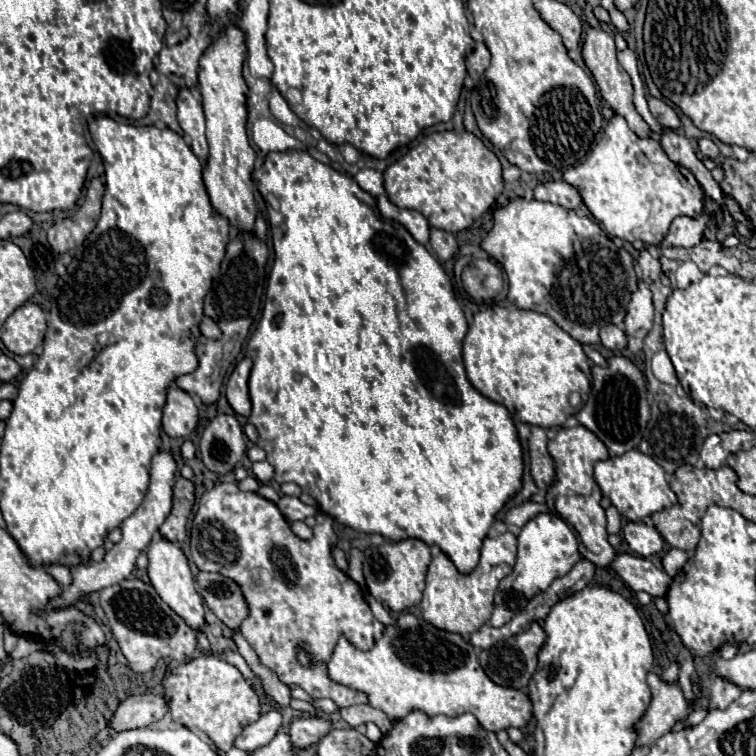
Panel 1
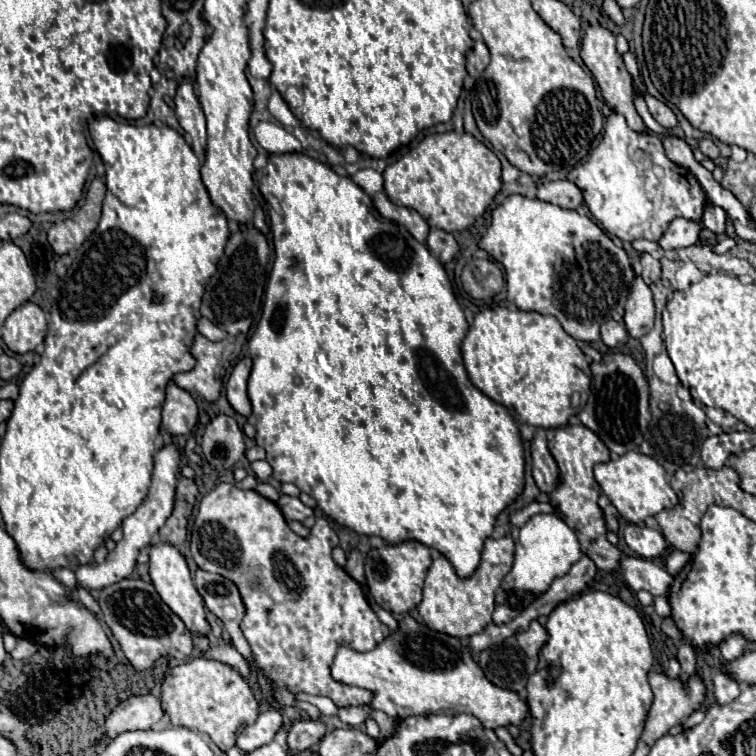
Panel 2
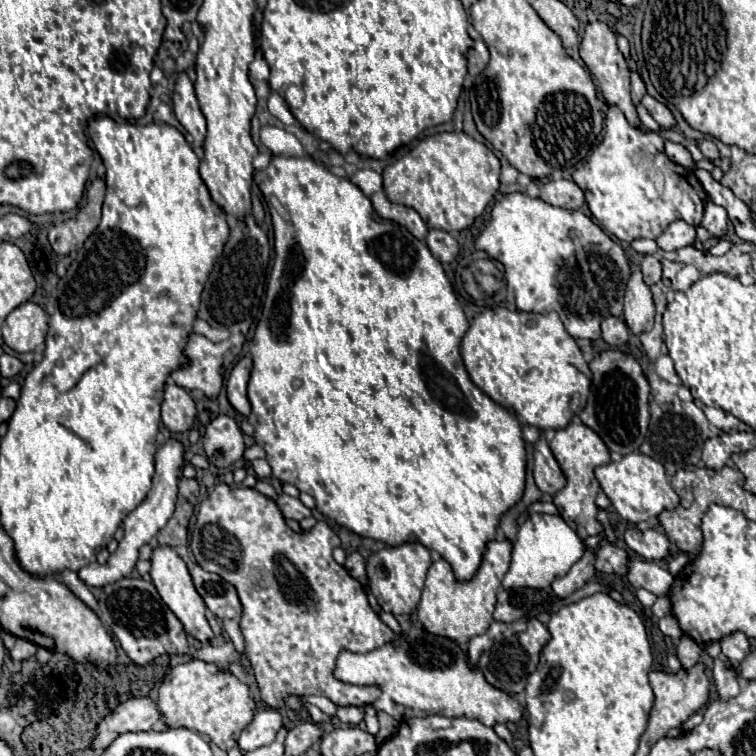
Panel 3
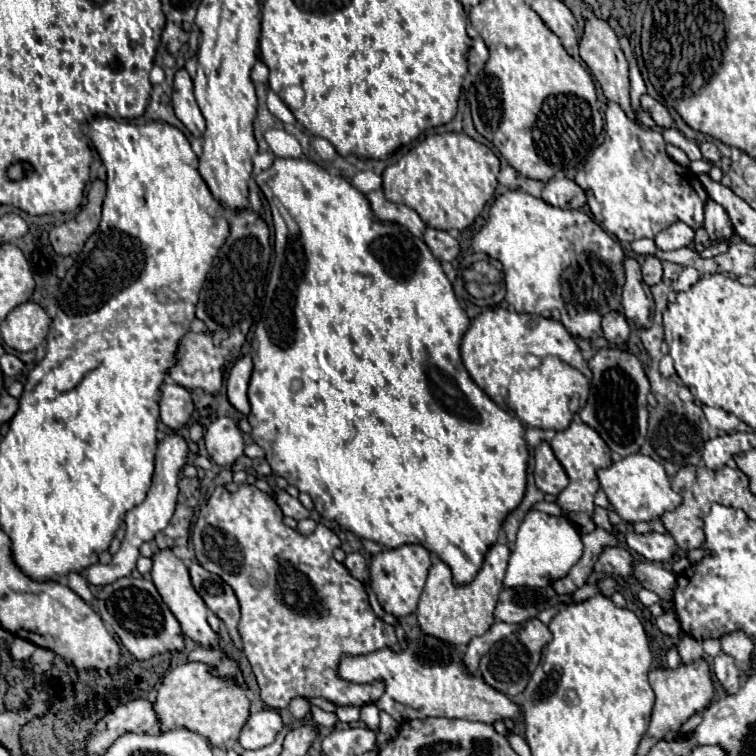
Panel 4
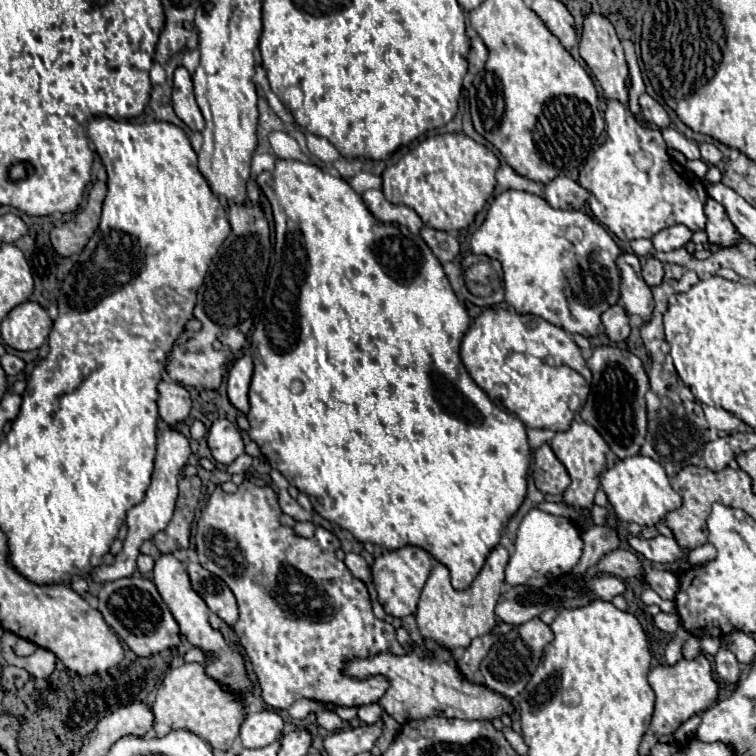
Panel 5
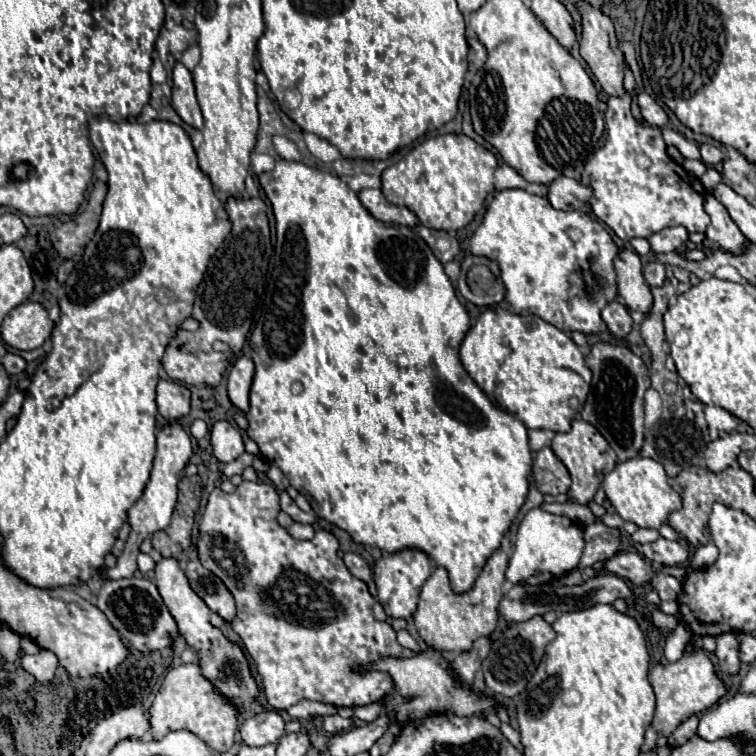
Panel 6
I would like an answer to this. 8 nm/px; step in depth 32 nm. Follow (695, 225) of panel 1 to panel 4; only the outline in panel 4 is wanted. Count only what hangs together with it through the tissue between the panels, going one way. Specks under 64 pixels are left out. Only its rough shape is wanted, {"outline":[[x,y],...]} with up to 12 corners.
{"outline":[[672,224],[654,238],[658,250],[692,244],[692,228]]}

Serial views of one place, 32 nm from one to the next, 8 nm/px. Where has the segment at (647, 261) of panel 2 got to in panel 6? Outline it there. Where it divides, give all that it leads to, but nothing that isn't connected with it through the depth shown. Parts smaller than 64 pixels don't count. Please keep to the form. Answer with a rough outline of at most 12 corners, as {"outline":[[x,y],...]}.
{"outline":[[648,262],[644,278],[650,286],[662,286],[666,280],[664,264]]}

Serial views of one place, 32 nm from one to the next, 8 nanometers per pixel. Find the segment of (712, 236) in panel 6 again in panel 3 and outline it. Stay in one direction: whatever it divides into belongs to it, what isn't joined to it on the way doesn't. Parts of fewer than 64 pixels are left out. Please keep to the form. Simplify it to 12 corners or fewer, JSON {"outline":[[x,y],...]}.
{"outline":[[706,202],[702,226],[714,236],[728,234],[728,214]]}

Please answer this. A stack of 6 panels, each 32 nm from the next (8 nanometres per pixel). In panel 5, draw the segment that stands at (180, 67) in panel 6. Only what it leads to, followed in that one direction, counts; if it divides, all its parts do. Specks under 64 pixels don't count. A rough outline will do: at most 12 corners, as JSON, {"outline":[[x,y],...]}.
{"outline":[[174,70],[172,106],[192,130],[204,128],[190,72]]}

